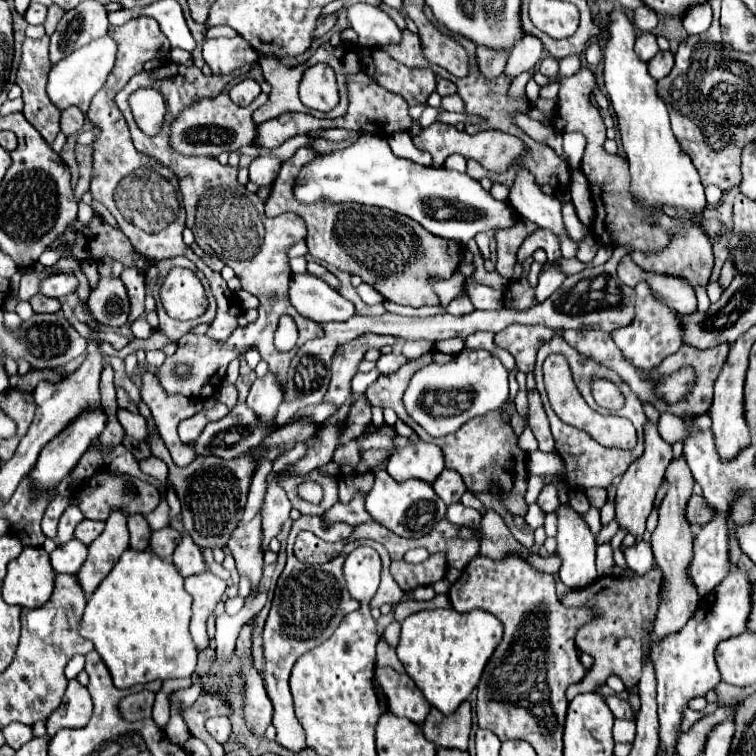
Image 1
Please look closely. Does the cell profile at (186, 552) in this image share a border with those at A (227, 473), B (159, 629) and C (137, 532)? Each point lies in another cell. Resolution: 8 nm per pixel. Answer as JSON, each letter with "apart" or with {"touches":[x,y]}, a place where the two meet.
{"A":{"touches":[193,540]},"B":{"touches":[177,568]},"C":"apart"}

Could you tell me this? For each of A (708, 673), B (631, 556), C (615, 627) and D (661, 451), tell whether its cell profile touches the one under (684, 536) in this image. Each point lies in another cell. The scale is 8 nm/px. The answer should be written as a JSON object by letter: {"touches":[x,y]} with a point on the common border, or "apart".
{"A":{"touches":[679,628]},"B":{"touches":[653,553]},"C":{"touches":[657,603]},"D":{"touches":[666,467]}}

